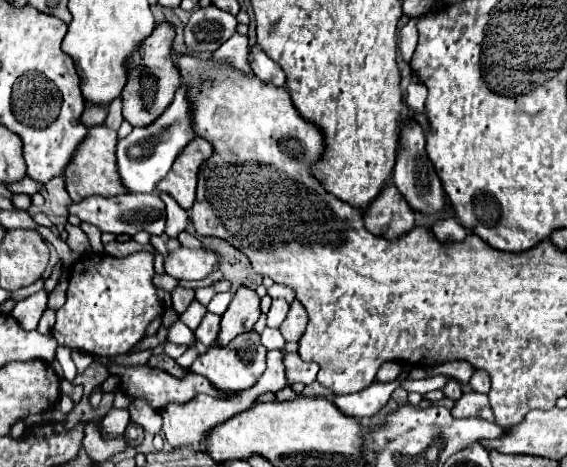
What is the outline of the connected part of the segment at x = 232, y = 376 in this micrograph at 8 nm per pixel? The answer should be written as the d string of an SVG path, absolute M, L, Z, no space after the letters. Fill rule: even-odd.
M252 329L246 331L238 337L234 337L226 347L218 347L218 345L210 345L210 349L206 349L206 353L202 353L194 363L192 363L192 371L198 375L204 375L212 385L216 385L218 389L224 389L228 393L232 391L242 391L252 387L258 377L264 373L266 369L266 347L260 343L260 335Z

